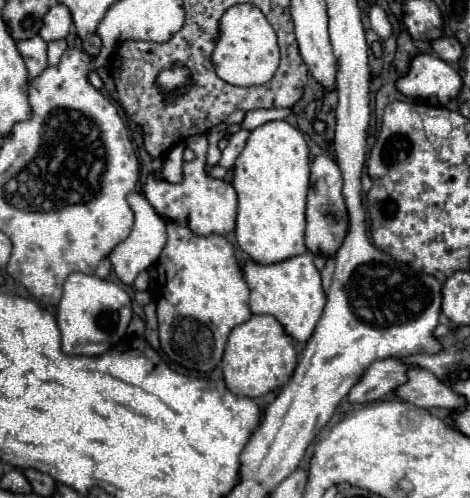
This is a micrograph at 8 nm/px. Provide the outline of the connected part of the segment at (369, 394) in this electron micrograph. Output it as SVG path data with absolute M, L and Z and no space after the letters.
M382 359L374 361L358 379L358 383L350 389L348 401L350 403L372 403L390 395L396 385L406 381L408 365L400 363L398 359Z

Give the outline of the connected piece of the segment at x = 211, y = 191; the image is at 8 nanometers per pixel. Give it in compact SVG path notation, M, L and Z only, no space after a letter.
M205 134L190 137L187 145L194 152L195 158L192 163L184 163L184 181L178 185L170 185L150 175L144 185L146 199L164 219L180 221L182 225L188 225L196 235L226 235L236 225L236 191L228 181L212 179L206 173L208 139Z

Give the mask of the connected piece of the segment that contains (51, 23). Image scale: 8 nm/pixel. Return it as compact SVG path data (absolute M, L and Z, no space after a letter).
M54 3L50 7L50 11L44 17L44 25L40 29L40 37L44 41L56 41L56 39L64 39L68 35L72 27L72 15L68 11L66 5Z

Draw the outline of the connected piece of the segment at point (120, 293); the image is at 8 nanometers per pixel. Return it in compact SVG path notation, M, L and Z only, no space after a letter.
M72 273L66 279L56 313L56 321L62 333L62 351L66 355L94 357L106 353L112 345L116 345L122 339L130 319L132 299L120 285L84 273Z

